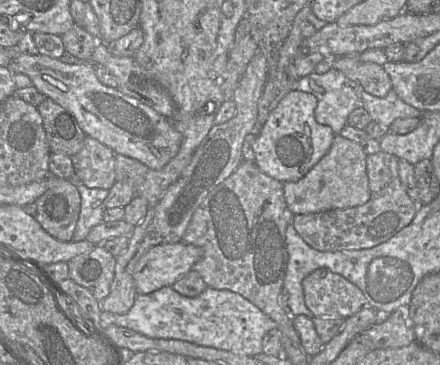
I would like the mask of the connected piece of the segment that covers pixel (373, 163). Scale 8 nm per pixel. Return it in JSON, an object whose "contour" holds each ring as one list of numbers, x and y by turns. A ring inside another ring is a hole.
{"contour":[[383,151,367,155,366,170,371,192,369,200,356,207,294,214,292,224,297,233,309,246,319,251,368,249,389,240,412,222,419,206,402,186,398,162,398,157]]}

